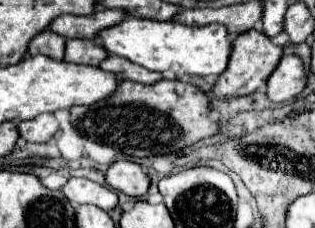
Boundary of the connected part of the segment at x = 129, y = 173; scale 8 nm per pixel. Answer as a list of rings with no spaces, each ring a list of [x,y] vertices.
[[[132,161],[112,163],[106,171],[106,183],[112,189],[122,191],[130,197],[142,197],[150,187],[150,181],[148,181],[148,175],[144,173],[144,169]]]

